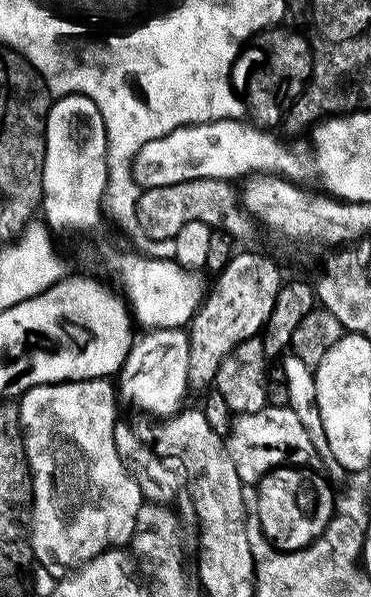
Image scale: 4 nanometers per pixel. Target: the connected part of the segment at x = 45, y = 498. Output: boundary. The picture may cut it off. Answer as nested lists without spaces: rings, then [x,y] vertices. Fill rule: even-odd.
[[[108,379],[98,381],[64,381],[61,385],[35,385],[33,389],[27,389],[19,398],[20,428],[23,433],[24,450],[28,456],[28,466],[32,469],[32,500],[30,502],[30,540],[32,553],[38,560],[39,568],[50,571],[53,577],[59,579],[79,569],[84,562],[94,559],[107,549],[120,546],[124,547],[132,540],[136,532],[136,520],[141,505],[145,504],[144,497],[140,494],[138,483],[122,467],[122,459],[118,459],[118,451],[114,451],[114,427],[118,423],[116,417],[116,405],[118,406],[118,393],[113,382]]]

